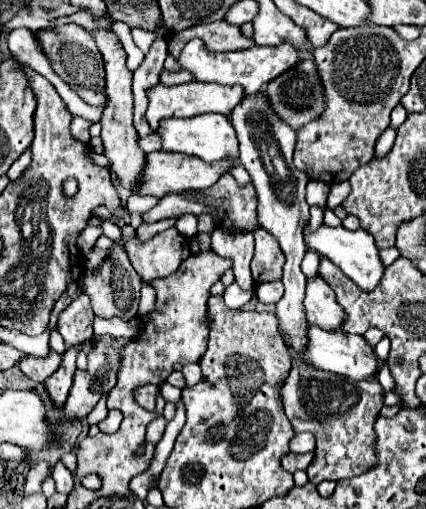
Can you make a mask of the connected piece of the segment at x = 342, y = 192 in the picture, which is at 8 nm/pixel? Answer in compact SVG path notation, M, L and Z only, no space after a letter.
M341 182L341 184L333 184L331 186L331 192L329 192L329 198L327 198L327 206L333 210L339 206L339 202L349 194L349 184L347 182Z

